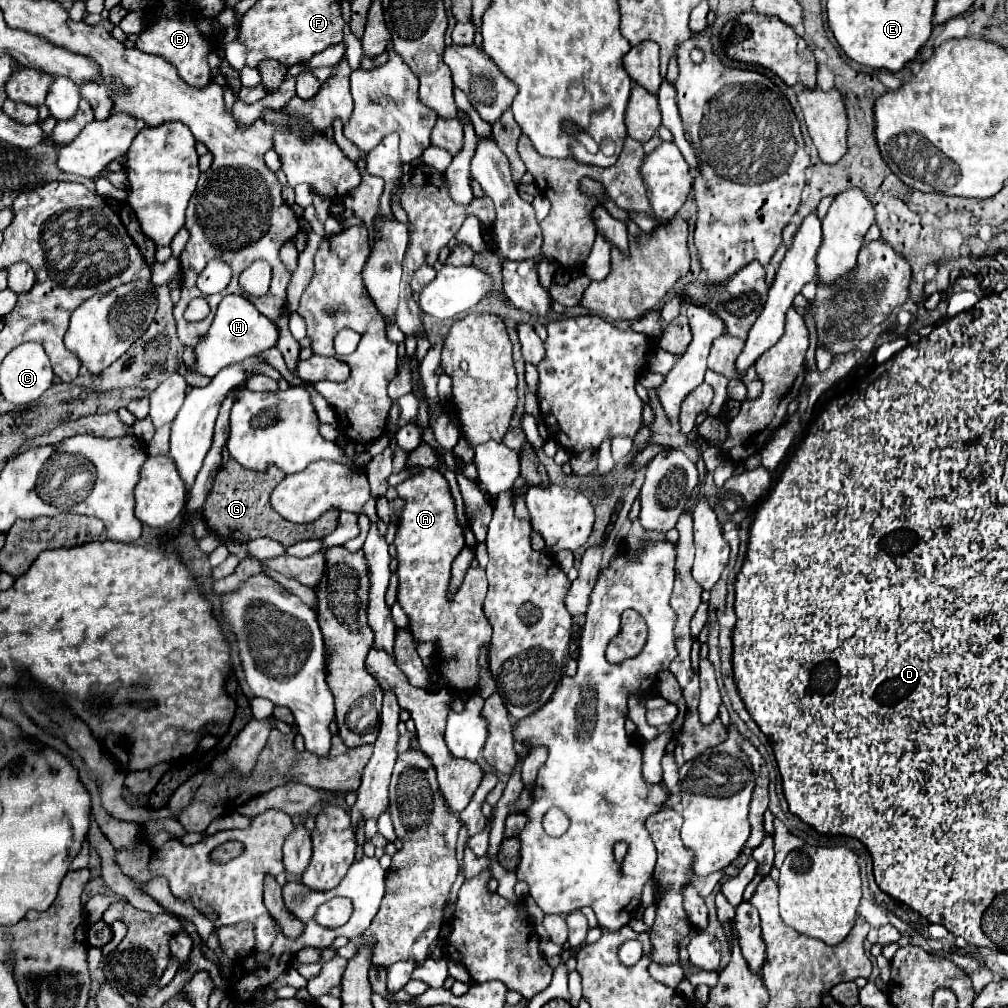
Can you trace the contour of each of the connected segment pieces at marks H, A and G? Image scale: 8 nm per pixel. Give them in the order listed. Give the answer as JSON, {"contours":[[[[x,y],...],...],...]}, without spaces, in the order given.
{"contours":[[[[240,294],[224,296],[218,304],[210,330],[192,348],[194,350],[194,370],[196,370],[196,374],[212,378],[224,366],[230,366],[234,362],[244,360],[246,356],[254,356],[254,354],[260,354],[260,352],[276,346],[276,340],[278,340],[278,328],[274,326],[272,320],[262,316],[248,298],[244,298]]],[[[410,468],[414,474],[406,482],[396,484],[398,496],[406,500],[404,512],[400,516],[400,524],[396,530],[396,560],[398,560],[398,604],[402,610],[408,614],[412,626],[412,636],[416,642],[432,642],[436,644],[436,664],[442,672],[442,676],[448,680],[448,686],[456,688],[460,694],[474,694],[478,686],[478,654],[482,644],[490,644],[492,628],[490,622],[486,620],[482,612],[482,602],[488,590],[488,580],[486,572],[482,568],[470,568],[466,572],[466,578],[456,592],[454,600],[448,600],[448,584],[450,584],[450,566],[454,558],[462,552],[464,548],[464,532],[456,524],[456,510],[454,510],[454,498],[450,494],[450,486],[446,478],[432,470],[432,468]]],[[[228,460],[218,470],[214,488],[204,502],[204,520],[206,520],[208,528],[222,542],[250,542],[254,538],[268,536],[284,546],[296,544],[302,540],[324,538],[326,534],[334,532],[334,528],[338,524],[338,512],[334,512],[334,510],[326,512],[314,524],[292,524],[270,508],[270,492],[278,482],[282,482],[282,476],[284,476],[284,472],[278,468],[272,468],[272,466],[268,472],[252,472],[252,470],[242,468],[238,462]]]]}

